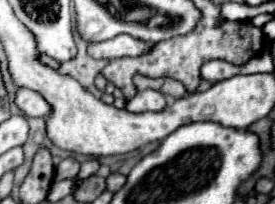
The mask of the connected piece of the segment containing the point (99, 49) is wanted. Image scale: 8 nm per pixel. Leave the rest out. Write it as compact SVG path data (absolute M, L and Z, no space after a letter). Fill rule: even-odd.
M122 34L122 36L116 36L112 40L88 46L88 54L92 58L112 60L112 58L124 58L124 56L140 56L140 54L148 52L150 48L152 48L152 44Z

